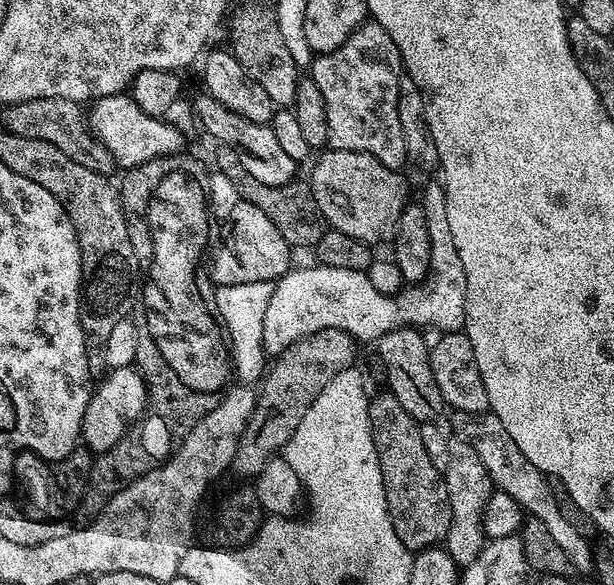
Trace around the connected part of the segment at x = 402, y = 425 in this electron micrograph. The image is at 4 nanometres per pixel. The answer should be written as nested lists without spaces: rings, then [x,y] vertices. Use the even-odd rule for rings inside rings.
[[[385,389],[382,395],[373,395],[369,401],[369,420],[371,421],[371,437],[375,441],[375,453],[379,457],[379,469],[383,473],[383,489],[387,497],[387,509],[391,513],[391,525],[395,525],[395,533],[399,541],[409,552],[416,553],[428,547],[438,546],[444,540],[447,529],[451,529],[451,505],[447,497],[445,476],[435,469],[424,449],[420,436],[421,424],[399,405],[393,392]]]

